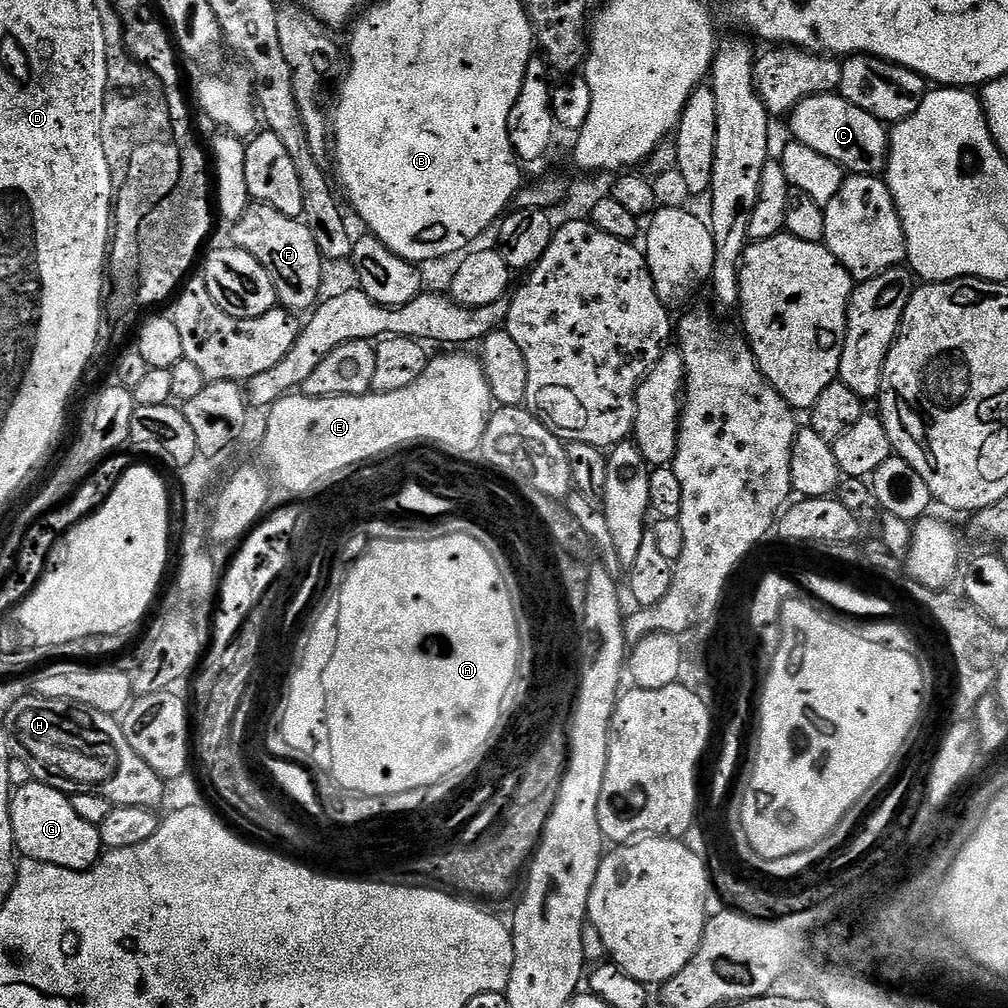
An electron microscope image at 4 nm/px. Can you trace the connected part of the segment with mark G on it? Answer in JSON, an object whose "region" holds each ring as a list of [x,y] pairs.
{"region":[[[23,784],[13,791],[8,805],[14,848],[21,857],[75,872],[85,872],[100,859],[102,845],[99,827],[79,816],[65,793],[45,784]]]}

